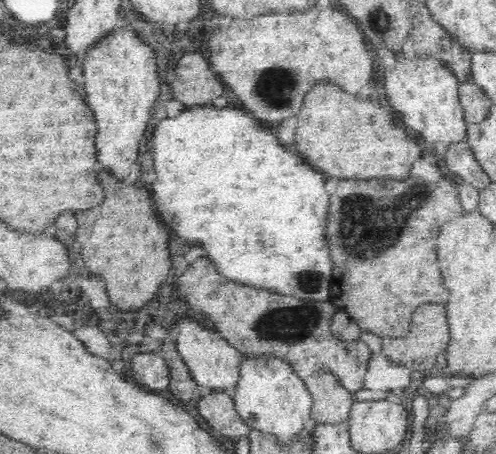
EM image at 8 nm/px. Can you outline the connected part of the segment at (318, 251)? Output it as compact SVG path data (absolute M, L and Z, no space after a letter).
M206 104L184 110L176 118L158 122L152 137L156 166L152 196L164 224L178 236L200 242L218 271L230 280L304 300L329 300L334 264L324 236L330 206L324 176L304 164L296 152L284 150L276 134L248 116L244 108L218 109Z

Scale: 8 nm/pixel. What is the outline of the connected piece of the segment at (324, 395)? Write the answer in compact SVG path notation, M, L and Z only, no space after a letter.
M320 369L304 378L313 396L311 420L317 424L336 424L347 420L355 403L352 394L341 385L339 378L329 369Z

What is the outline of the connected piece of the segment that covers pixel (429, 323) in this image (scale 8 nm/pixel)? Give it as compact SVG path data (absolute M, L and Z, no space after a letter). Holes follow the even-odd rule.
M422 304L411 318L410 333L404 337L382 337L382 350L380 352L393 363L408 366L412 370L428 370L436 364L436 358L442 350L446 350L451 340L448 334L448 320L446 306L442 304ZM438 316L438 318L436 318Z

